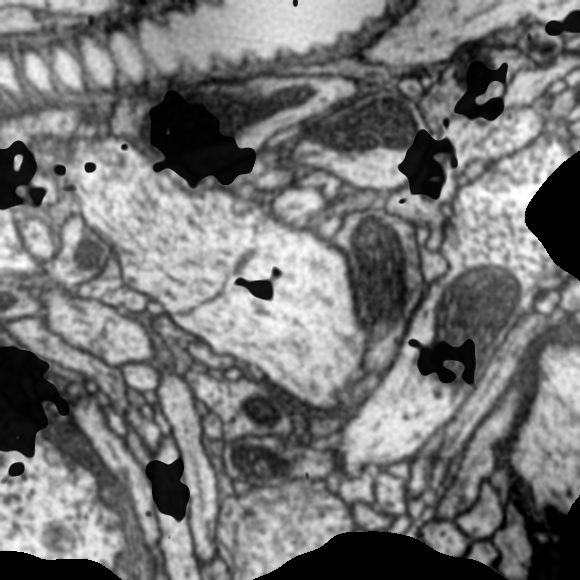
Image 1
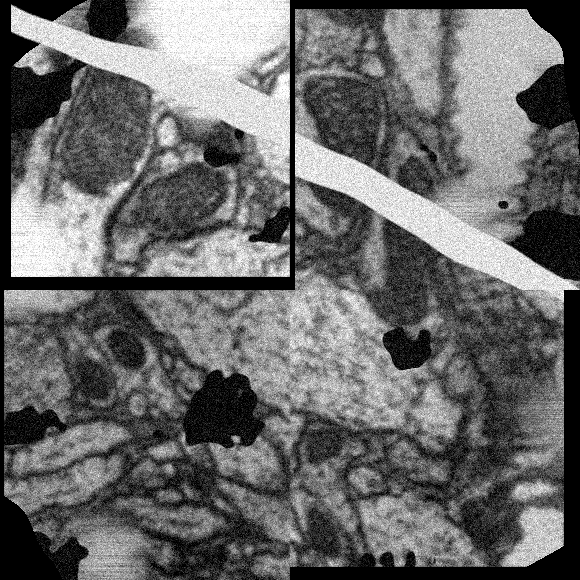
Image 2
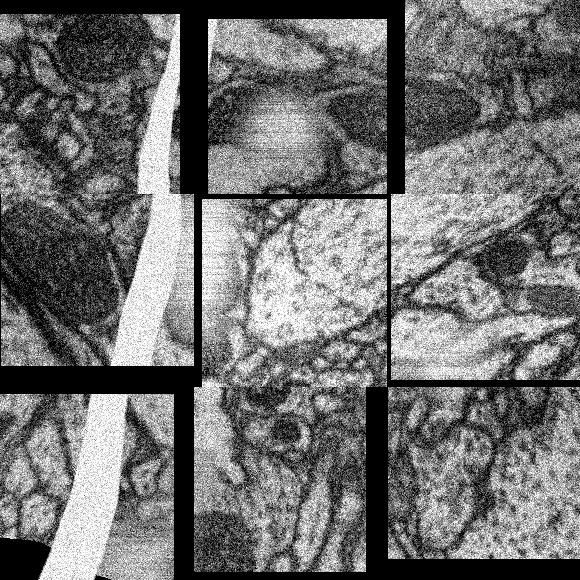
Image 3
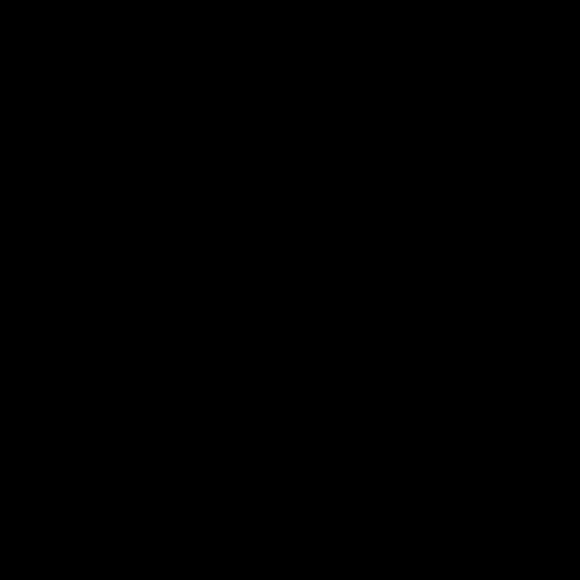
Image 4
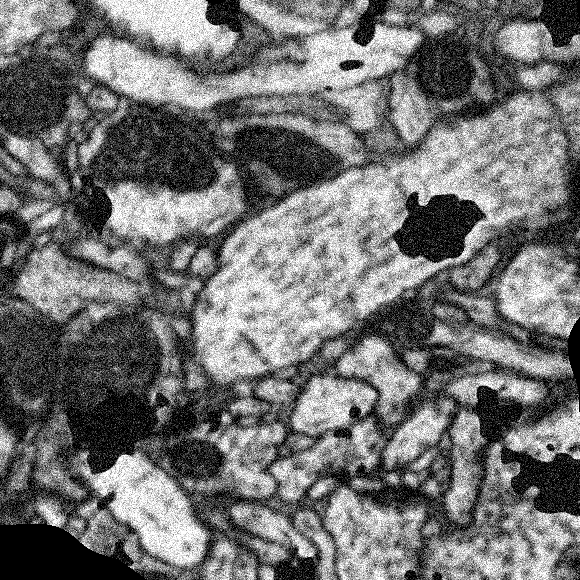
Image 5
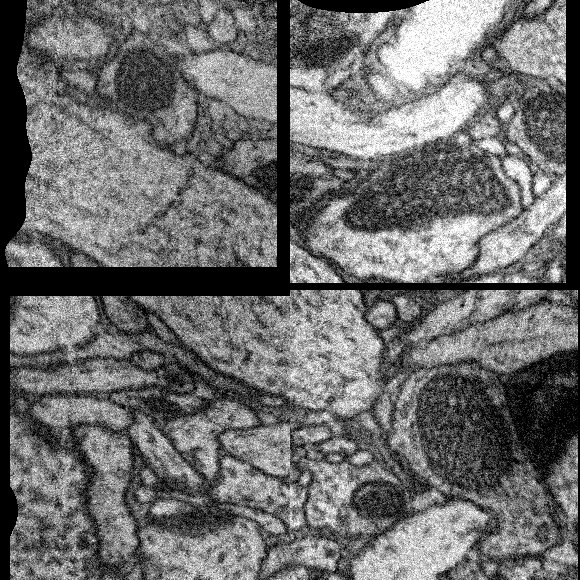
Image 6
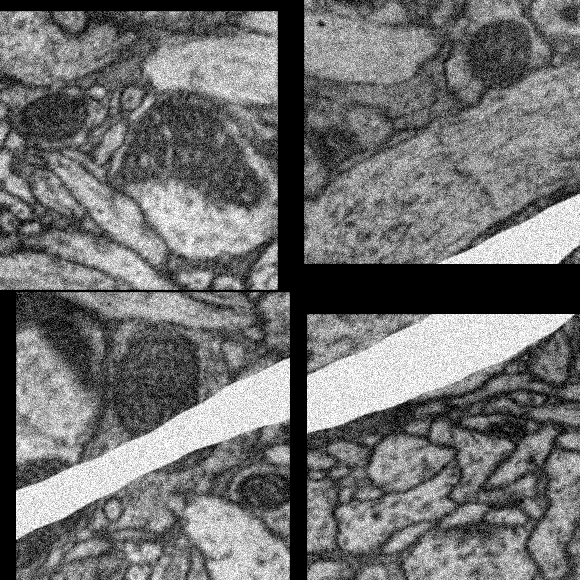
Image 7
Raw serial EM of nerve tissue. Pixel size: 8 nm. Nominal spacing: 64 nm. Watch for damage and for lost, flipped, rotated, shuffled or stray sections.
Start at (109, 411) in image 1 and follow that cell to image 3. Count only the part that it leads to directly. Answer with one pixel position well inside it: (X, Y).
(446, 480)

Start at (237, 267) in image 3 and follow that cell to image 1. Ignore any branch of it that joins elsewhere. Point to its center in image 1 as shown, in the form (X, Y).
(386, 258)

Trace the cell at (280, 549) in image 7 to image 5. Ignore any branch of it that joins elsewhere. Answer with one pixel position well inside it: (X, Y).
(157, 509)

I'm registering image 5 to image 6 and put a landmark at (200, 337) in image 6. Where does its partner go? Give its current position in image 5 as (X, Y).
(396, 285)

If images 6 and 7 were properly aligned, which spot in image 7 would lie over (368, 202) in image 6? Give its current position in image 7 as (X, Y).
(232, 169)

